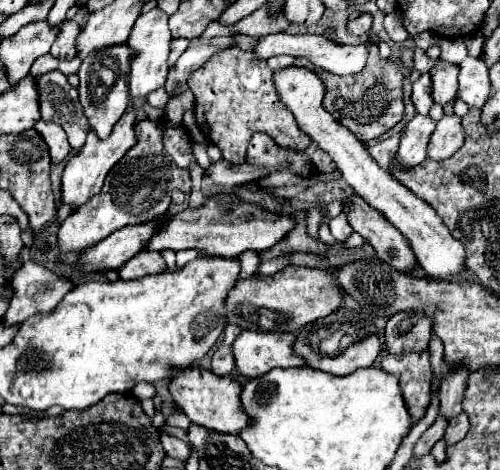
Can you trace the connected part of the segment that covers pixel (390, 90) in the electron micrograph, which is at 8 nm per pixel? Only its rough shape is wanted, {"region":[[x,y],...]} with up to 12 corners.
{"region":[[377,45],[357,75],[295,59],[325,85],[323,107],[369,143],[403,119],[403,75]]}

